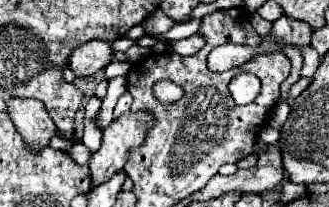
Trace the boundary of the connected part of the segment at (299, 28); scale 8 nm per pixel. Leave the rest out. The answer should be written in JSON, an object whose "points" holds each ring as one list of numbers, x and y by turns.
{"points":[[278,19,274,23,274,35,282,39,282,43,290,43,294,47,300,47,300,45,308,45,310,43,310,25,308,23,298,23,294,19]]}

